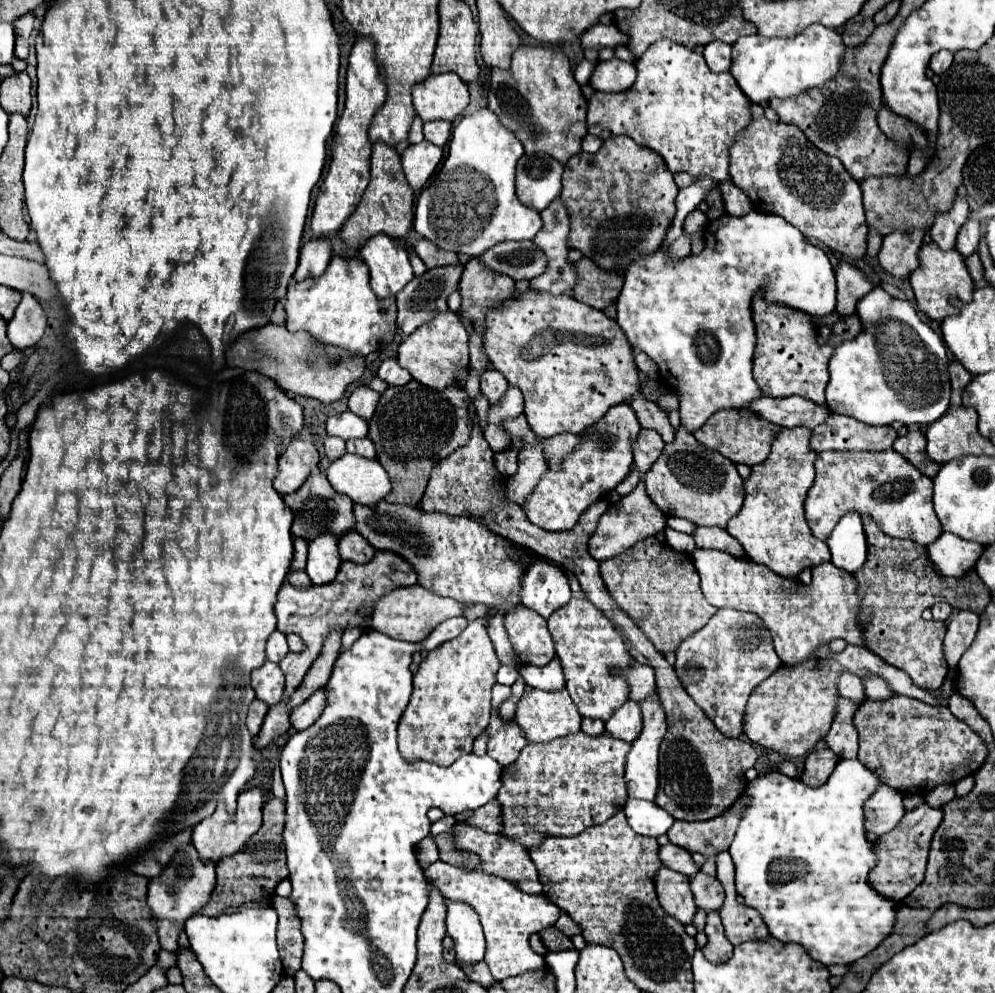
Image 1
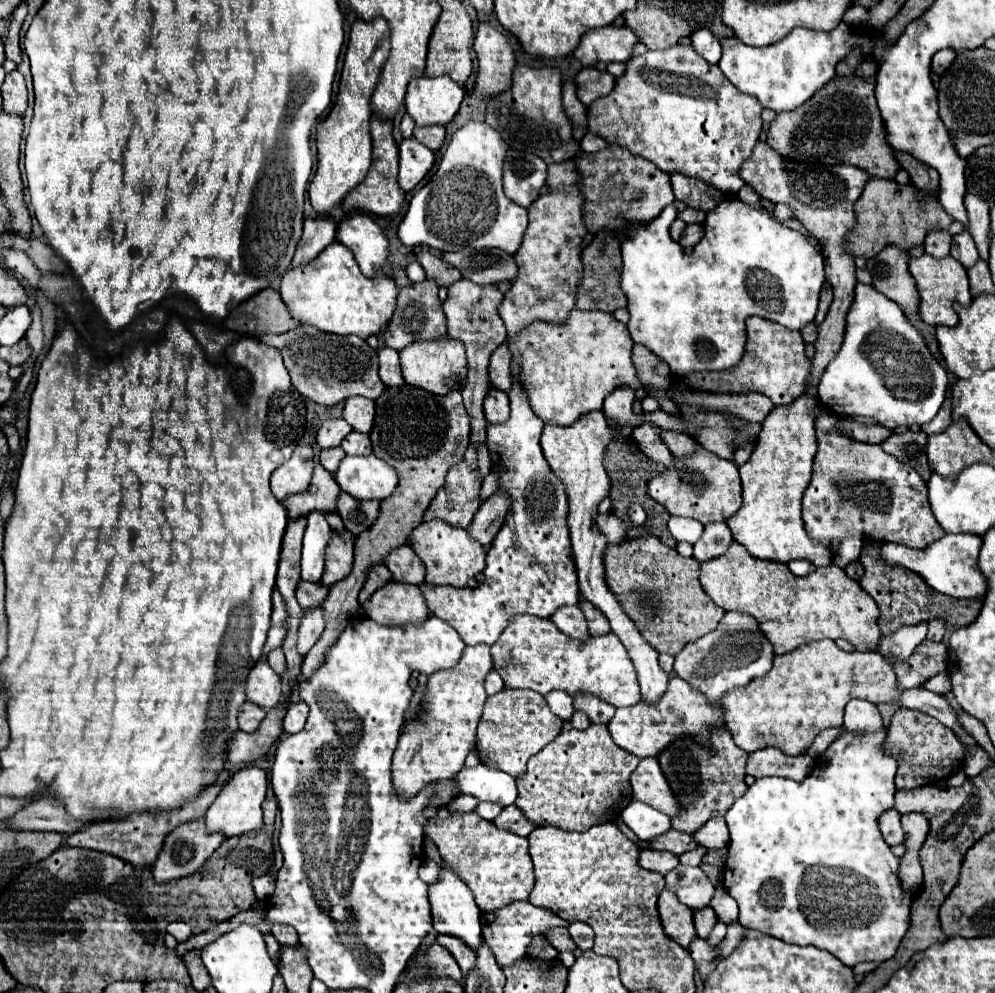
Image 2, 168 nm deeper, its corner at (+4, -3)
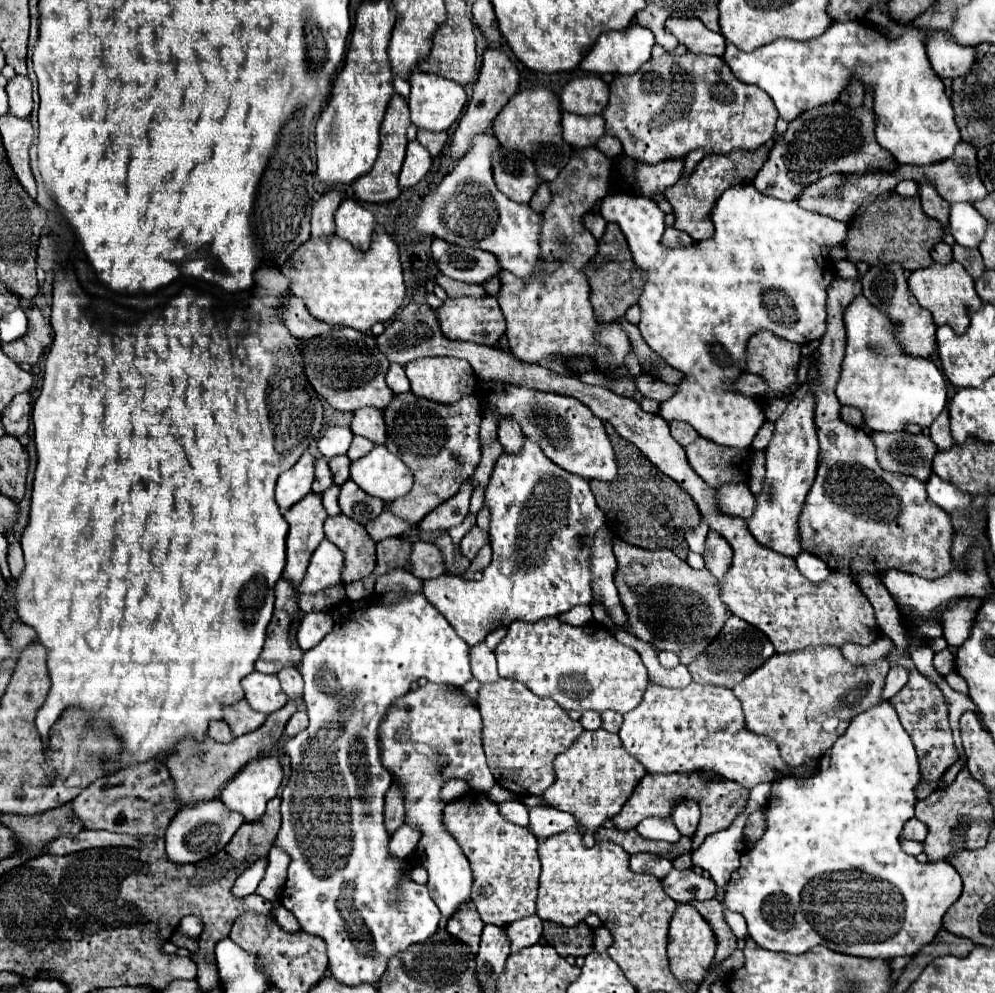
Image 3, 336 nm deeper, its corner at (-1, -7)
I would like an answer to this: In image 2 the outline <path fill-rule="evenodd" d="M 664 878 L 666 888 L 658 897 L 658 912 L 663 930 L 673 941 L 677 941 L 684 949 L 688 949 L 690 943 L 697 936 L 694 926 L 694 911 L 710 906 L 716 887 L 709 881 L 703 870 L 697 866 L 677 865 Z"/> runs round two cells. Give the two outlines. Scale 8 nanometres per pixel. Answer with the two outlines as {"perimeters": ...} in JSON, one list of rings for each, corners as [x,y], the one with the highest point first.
{"perimeters":[[[[677,865],[664,876],[666,889],[693,911],[709,907],[716,887],[700,867]]],[[[664,888],[658,897],[658,912],[667,936],[677,941],[684,949],[688,949],[697,936],[694,911],[684,905],[675,893]]]]}

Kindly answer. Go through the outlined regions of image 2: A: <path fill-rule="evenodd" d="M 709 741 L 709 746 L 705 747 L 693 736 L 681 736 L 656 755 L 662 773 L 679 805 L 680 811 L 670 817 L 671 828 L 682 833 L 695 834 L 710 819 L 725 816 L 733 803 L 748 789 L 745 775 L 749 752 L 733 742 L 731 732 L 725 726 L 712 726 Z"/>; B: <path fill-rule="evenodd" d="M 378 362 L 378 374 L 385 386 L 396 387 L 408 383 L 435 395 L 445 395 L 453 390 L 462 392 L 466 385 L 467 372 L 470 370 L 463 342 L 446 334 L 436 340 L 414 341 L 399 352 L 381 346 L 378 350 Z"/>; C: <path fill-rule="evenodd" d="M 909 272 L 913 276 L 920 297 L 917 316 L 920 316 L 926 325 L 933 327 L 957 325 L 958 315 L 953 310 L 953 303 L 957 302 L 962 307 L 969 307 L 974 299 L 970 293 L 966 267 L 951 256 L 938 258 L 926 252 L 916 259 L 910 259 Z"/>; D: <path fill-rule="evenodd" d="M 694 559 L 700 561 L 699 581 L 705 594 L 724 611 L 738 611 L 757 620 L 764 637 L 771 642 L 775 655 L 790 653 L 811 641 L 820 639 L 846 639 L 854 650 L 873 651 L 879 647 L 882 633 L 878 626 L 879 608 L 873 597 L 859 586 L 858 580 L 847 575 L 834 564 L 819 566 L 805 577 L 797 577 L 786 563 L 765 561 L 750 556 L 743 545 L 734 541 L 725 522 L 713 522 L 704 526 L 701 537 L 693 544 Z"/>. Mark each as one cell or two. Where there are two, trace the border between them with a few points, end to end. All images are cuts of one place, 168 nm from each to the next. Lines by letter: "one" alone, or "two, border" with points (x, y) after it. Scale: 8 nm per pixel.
A: one
B: two, border (398, 352), (399, 366), (404, 382)
C: one
D: two, border (733, 539), (723, 554), (700, 562)

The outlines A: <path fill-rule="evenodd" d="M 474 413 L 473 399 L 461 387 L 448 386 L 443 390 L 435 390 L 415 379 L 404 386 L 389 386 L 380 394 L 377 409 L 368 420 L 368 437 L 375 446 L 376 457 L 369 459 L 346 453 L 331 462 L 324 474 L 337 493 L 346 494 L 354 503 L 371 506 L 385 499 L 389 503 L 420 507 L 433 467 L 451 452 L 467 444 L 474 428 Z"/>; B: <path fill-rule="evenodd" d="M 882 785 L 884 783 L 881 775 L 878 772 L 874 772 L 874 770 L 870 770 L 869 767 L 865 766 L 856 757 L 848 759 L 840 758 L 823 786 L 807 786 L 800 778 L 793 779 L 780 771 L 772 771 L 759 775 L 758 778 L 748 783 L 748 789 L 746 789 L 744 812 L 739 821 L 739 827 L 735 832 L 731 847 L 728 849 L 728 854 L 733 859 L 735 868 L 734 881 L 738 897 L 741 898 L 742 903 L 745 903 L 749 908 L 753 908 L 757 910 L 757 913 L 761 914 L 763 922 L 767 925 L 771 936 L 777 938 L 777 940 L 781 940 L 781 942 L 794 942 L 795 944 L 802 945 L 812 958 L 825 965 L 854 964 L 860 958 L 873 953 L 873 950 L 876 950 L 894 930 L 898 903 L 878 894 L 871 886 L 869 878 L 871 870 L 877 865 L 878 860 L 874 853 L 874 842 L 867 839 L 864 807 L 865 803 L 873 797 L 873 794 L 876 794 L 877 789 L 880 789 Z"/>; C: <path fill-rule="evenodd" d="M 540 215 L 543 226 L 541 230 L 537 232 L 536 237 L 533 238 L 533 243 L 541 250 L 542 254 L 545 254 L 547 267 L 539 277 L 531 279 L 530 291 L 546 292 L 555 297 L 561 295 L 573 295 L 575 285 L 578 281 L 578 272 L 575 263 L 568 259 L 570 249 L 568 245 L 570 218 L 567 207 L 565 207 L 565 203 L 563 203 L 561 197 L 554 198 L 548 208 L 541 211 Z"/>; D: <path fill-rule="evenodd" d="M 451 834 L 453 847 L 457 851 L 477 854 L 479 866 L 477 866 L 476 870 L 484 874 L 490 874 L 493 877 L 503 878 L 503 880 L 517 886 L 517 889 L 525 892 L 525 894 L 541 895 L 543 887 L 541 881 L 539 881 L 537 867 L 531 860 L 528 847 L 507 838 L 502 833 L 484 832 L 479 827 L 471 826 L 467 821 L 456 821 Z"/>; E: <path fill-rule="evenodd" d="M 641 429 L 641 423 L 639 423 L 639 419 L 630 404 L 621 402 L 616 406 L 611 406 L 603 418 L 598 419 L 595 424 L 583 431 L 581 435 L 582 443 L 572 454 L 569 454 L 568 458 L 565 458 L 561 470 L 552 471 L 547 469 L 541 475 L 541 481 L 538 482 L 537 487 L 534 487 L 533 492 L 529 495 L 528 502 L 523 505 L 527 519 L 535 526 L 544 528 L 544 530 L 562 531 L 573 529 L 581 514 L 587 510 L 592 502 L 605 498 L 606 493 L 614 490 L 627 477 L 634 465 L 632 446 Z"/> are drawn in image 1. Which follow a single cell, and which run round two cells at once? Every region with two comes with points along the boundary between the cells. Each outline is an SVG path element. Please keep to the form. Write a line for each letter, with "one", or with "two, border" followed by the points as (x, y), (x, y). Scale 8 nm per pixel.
A: two, border (376, 457), (391, 483), (390, 490), (383, 498)
B: one
C: one
D: one
E: one

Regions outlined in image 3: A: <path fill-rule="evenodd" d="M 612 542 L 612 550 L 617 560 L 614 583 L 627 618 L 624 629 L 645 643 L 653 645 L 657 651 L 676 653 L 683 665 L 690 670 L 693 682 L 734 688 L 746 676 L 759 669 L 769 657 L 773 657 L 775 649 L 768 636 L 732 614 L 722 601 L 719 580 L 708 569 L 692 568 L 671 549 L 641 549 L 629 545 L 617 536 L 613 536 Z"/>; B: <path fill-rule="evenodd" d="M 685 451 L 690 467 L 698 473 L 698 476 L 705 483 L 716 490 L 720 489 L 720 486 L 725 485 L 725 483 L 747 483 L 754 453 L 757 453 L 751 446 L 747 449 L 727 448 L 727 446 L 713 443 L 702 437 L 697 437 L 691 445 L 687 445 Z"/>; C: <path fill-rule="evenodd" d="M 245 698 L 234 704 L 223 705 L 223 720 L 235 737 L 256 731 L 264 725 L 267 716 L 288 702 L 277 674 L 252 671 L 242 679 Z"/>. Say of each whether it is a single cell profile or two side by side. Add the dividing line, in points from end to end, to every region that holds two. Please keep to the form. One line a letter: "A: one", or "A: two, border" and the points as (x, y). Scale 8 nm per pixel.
A: two, border (732, 615), (725, 621), (704, 650), (687, 666)
B: one
C: two, border (246, 697), (247, 702), (255, 710), (262, 712), (266, 716)

